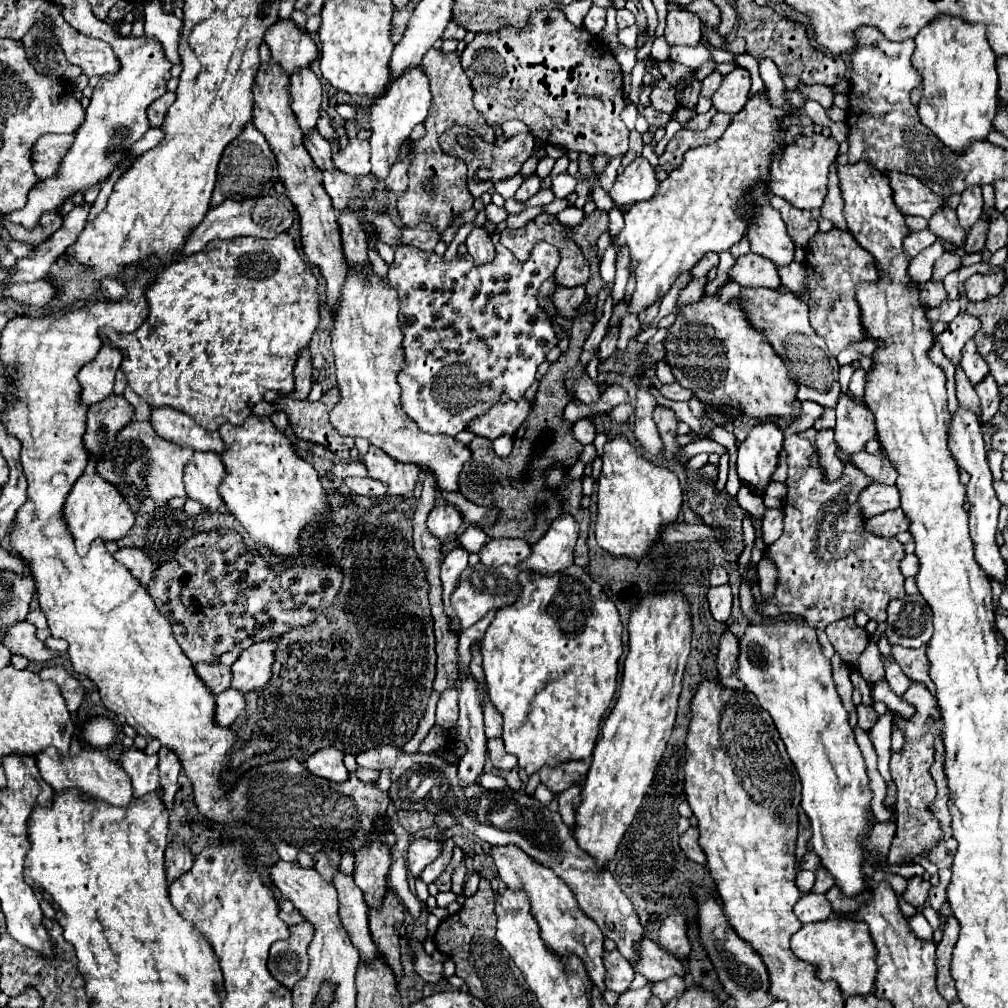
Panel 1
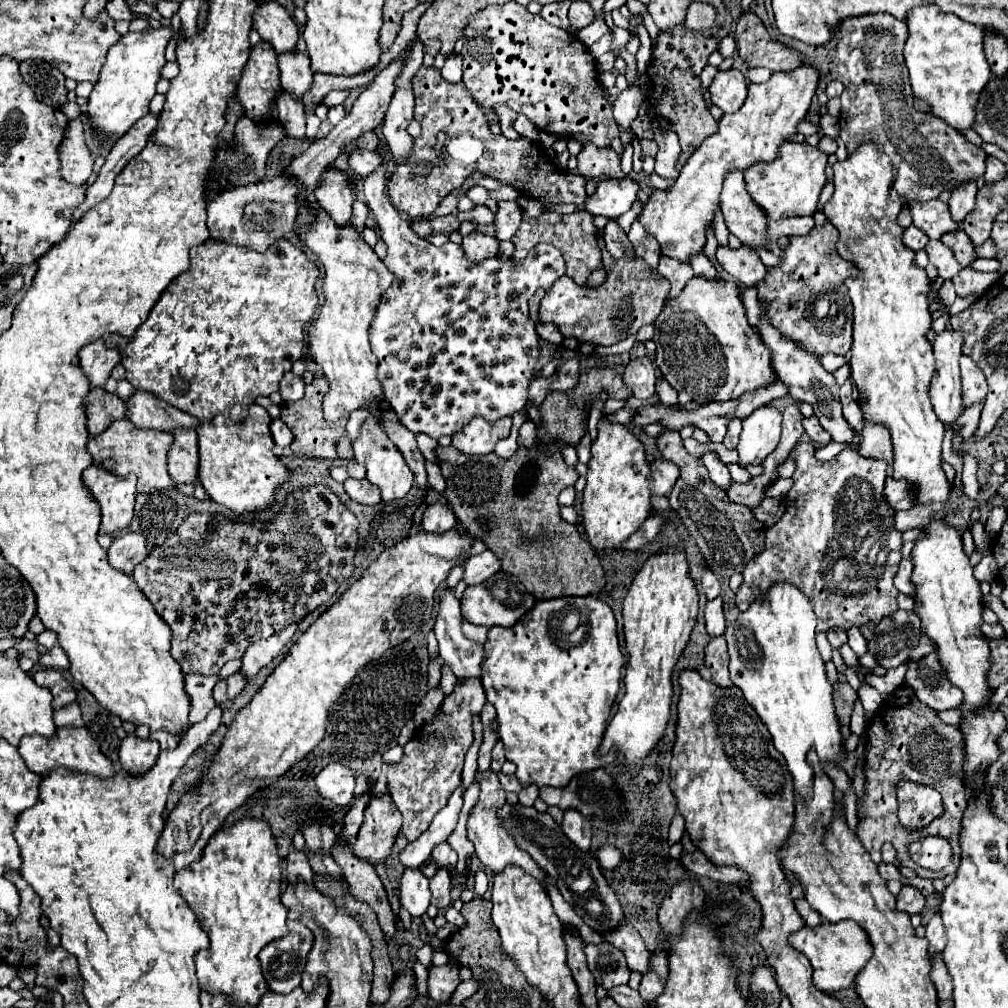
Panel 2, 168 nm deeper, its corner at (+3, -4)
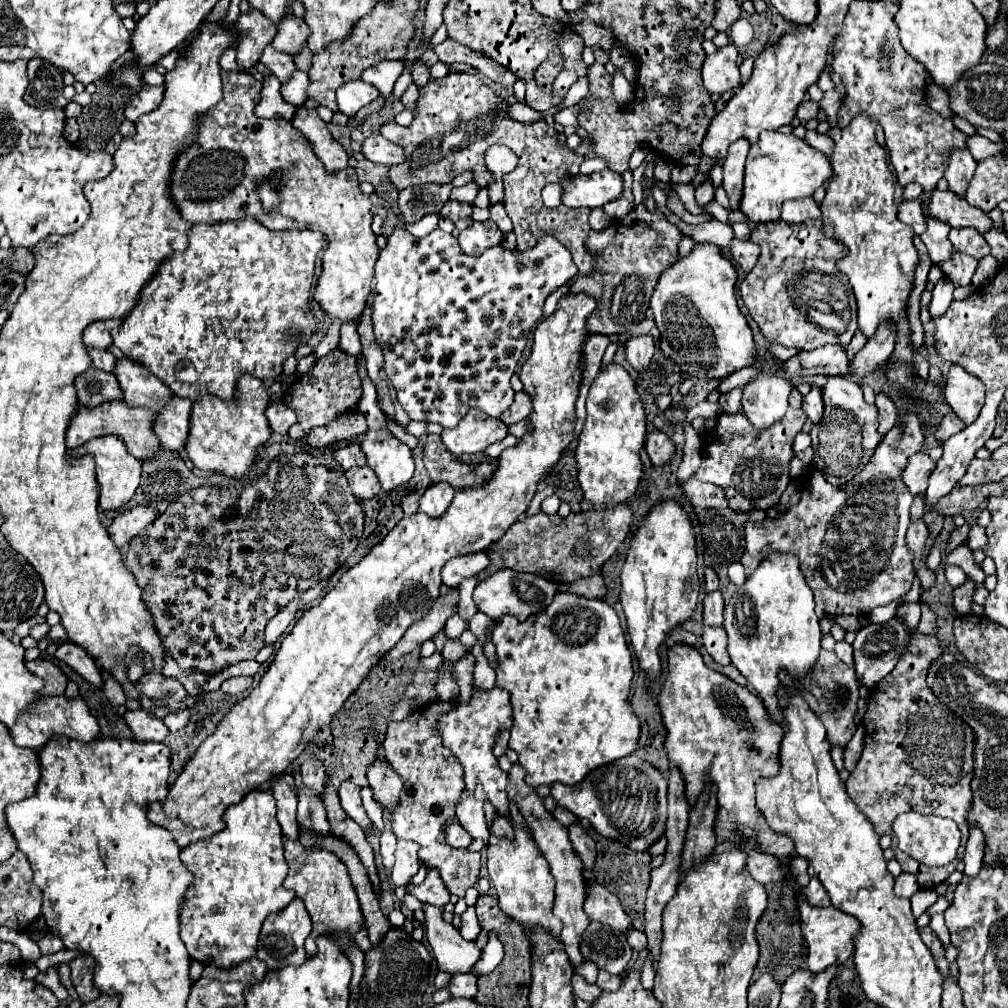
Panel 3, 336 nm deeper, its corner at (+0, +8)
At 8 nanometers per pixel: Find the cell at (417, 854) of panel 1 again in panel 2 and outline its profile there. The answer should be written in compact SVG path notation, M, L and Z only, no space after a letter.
M406 868L400 878L400 902L412 916L424 916L430 906L428 878L420 868Z

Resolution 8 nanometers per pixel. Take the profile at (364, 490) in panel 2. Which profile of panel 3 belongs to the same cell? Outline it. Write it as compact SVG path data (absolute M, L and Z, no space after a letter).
M353 466L345 472L345 478L353 490L353 494L359 498L359 500L367 500L367 498L373 498L381 486L377 484L377 476L375 472L369 468L369 466Z

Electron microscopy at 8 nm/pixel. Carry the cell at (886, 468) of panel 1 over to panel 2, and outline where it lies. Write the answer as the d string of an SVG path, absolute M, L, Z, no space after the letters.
M866 424L860 436L860 456L872 460L884 460L892 464L892 448L890 448L890 432L886 428L874 428L874 424Z

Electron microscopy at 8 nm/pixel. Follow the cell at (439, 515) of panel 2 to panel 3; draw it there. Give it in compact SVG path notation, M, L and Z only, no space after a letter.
M447 482L431 484L419 500L419 510L431 518L439 518L449 508L453 494L455 494L455 490Z

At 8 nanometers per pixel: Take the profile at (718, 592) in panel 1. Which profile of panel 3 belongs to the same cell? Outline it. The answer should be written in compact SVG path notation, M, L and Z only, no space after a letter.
M719 592L707 594L703 598L703 624L705 626L721 626L723 624L723 598Z

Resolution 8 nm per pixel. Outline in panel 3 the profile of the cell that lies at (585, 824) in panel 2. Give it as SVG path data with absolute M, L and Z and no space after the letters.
M571 824L569 826L569 840L573 844L573 850L583 860L583 866L587 870L593 870L593 864L595 864L595 842L591 840L591 836L587 836L585 830L579 824Z

